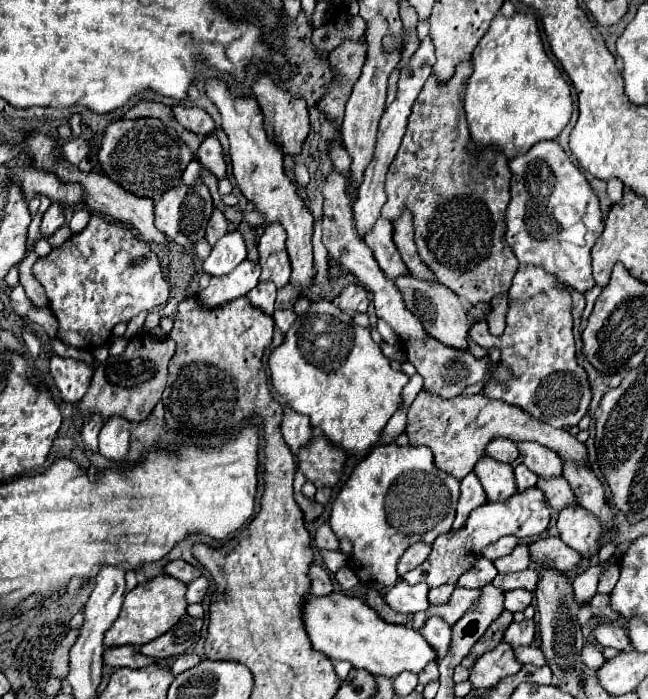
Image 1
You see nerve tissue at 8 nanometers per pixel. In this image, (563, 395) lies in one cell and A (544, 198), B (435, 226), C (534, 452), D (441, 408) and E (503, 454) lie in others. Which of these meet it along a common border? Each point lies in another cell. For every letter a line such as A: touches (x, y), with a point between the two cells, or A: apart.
A: touches (543, 270)
B: touches (512, 278)
C: apart
D: touches (522, 409)
E: apart

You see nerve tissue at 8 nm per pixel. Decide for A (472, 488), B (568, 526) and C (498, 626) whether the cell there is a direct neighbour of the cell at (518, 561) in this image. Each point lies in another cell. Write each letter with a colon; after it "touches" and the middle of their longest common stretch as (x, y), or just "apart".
A: apart
B: apart
C: apart

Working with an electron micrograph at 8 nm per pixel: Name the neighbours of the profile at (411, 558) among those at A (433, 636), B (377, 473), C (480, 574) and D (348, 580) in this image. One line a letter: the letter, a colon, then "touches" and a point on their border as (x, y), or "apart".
A: apart
B: touches (405, 551)
C: apart
D: apart

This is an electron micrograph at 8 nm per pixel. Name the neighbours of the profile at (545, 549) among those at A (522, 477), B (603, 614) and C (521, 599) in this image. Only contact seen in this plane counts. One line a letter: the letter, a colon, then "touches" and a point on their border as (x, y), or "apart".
A: apart
B: apart
C: apart

